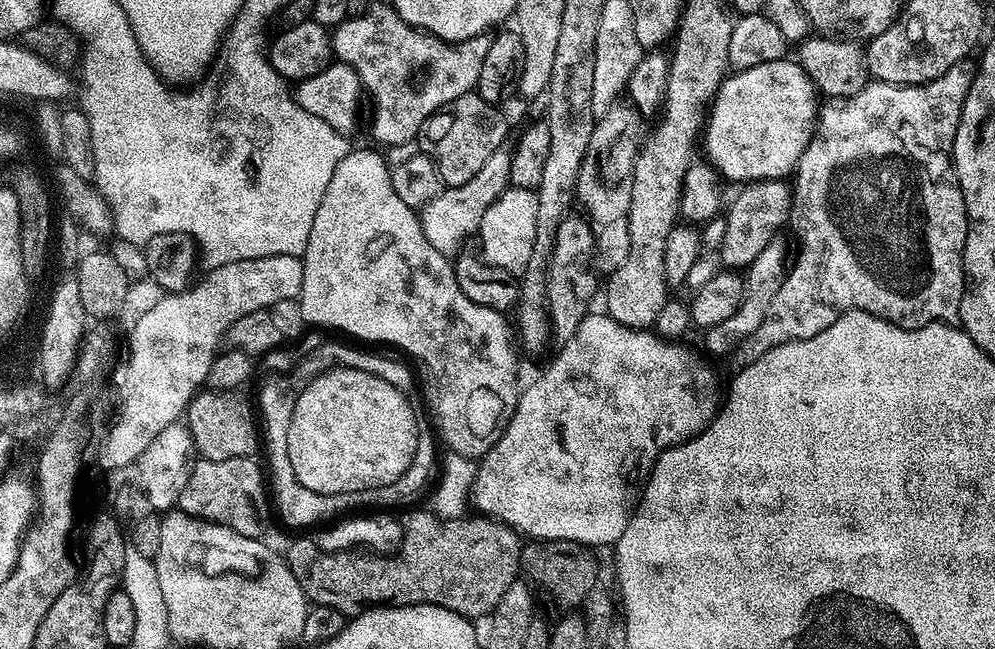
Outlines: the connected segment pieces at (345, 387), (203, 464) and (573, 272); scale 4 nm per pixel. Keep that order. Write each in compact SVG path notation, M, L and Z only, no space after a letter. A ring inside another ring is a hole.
M332 366L321 371L301 390L294 406L288 435L288 453L290 466L294 466L294 478L298 478L298 482L309 490L318 490L318 494L350 494L398 482L398 478L406 474L410 462L414 462L414 454L418 450L418 430L422 427L421 421L416 421L416 412L408 399L407 395L392 388L389 382L374 374L362 373L357 368Z
M251 456L225 460L197 459L191 465L188 481L182 486L179 511L199 520L221 524L243 536L261 539L268 528L270 500L266 495L266 476Z
M569 214L564 217L563 222L558 226L556 241L552 247L552 254L548 257L546 278L545 301L548 306L548 322L550 325L550 340L553 345L559 346L570 342L582 326L582 322L590 314L588 308L592 299L597 299L596 276L594 261L597 259L596 243L592 226L583 215ZM592 268L593 272L592 273Z

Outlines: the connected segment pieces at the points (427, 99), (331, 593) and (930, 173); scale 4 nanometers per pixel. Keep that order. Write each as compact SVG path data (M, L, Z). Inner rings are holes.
M376 2L369 3L368 9L365 12L357 12L349 15L347 19L341 21L339 25L334 28L331 33L332 50L335 59L342 64L348 64L358 74L360 79L360 87L372 99L372 136L380 144L408 144L417 139L420 135L420 127L422 122L426 122L431 116L436 115L441 108L447 106L450 102L454 102L454 98L462 98L462 94L473 91L478 82L478 74L482 74L482 61L486 58L486 50L488 49L489 37L481 34L478 36L465 36L457 39L455 42L449 42L447 39L432 35L431 31L421 30L409 24L407 20L401 18L400 13L392 7L391 3L384 2L384 4L376 4ZM416 68L425 68L424 81L421 82L420 88L416 88Z
M431 510L425 512L412 512L406 518L406 527L404 529L404 540L400 547L389 555L365 554L360 550L347 550L341 552L322 552L316 545L315 539L306 537L307 535L300 534L297 540L292 540L288 544L288 549L283 549L282 555L287 560L290 570L294 574L294 578L298 578L298 582L302 586L302 590L308 595L309 601L312 604L321 604L322 606L334 606L334 610L338 610L345 618L357 616L360 612L366 612L370 608L379 608L381 606L395 606L398 604L433 604L434 606L442 606L446 610L454 610L454 614L462 614L469 618L475 618L492 612L494 606L498 606L498 598L502 598L502 593L509 588L511 584L518 579L522 572L520 563L520 554L522 551L522 536L514 528L509 528L508 525L500 523L499 520L493 520L483 514L468 514L458 520L447 520L441 516L437 516Z
M971 59L959 60L946 74L934 78L929 84L882 84L868 82L864 88L850 97L828 98L819 105L816 127L812 130L810 142L805 146L802 158L796 163L792 190L792 214L790 229L800 243L800 249L794 252L794 259L787 269L778 294L774 294L774 302L770 302L770 310L766 318L762 318L762 326L754 330L740 347L735 349L737 365L753 364L762 354L774 350L774 346L782 346L786 342L814 338L814 334L822 334L826 326L838 322L844 312L861 308L863 312L873 312L883 316L891 324L899 324L902 328L924 328L928 324L943 322L959 325L960 307L966 291L966 273L964 270L964 247L968 237L968 215L966 202L956 177L956 163L952 161L954 134L958 130L958 122L962 118L962 106L966 102L966 94L970 90L972 80L976 77L977 65Z

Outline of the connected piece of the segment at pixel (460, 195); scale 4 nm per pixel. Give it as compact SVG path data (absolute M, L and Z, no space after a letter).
M504 150L495 152L490 154L486 166L482 166L482 170L478 170L478 174L470 178L470 182L453 188L445 187L438 194L438 198L434 198L426 207L419 209L420 225L434 250L438 250L443 256L455 257L465 247L464 239L467 236L475 237L479 233L482 214L486 214L490 202L494 202L502 195L504 189L509 187L509 178L509 153Z

